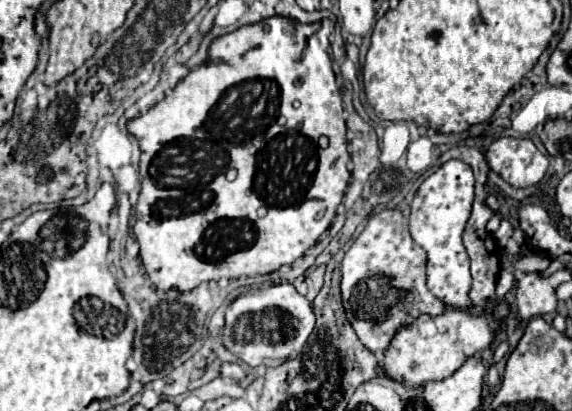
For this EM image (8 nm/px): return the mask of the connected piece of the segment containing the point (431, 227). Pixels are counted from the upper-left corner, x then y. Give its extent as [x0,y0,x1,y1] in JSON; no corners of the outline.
[409,160,475,308]

